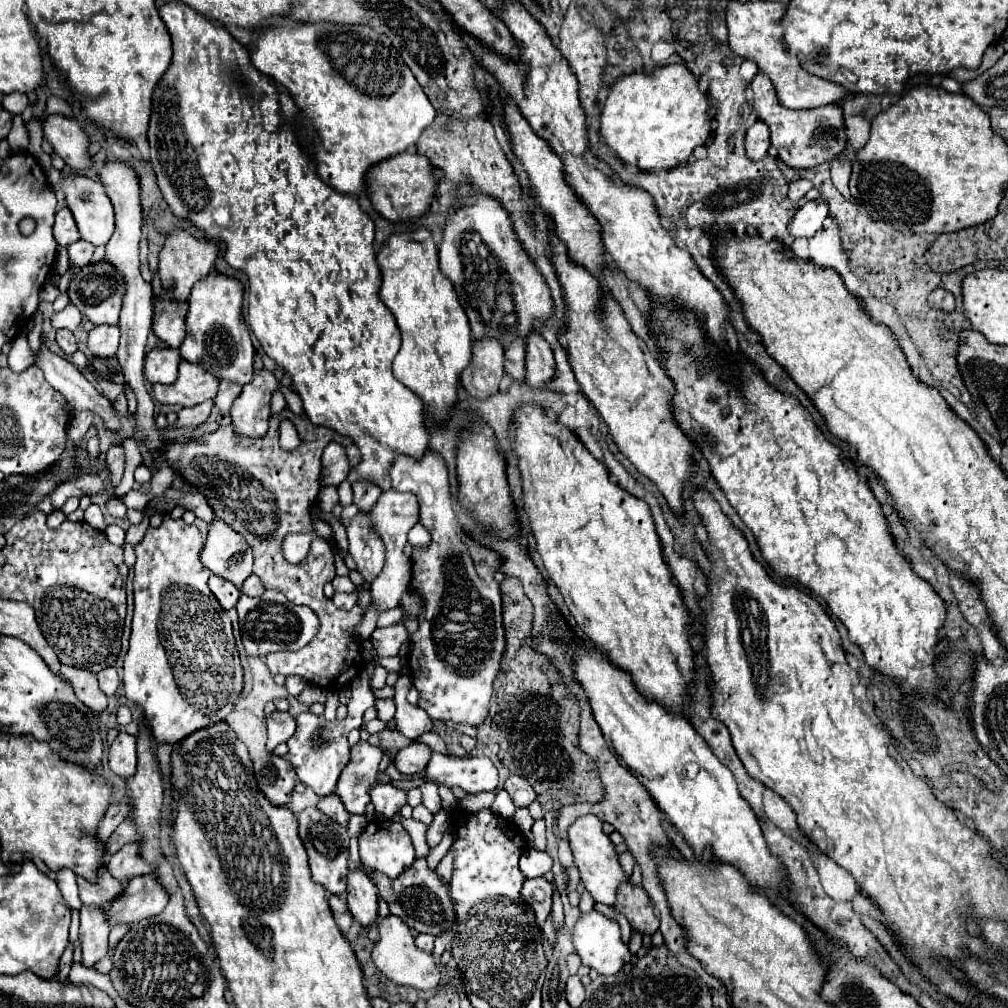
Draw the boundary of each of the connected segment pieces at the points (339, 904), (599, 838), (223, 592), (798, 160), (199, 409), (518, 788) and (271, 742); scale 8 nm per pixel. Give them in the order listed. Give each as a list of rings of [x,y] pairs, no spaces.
[[[331,894],[331,896],[329,896],[329,906],[331,906],[331,910],[333,910],[333,916],[335,916],[339,928],[343,930],[343,934],[347,934],[347,930],[349,930],[351,924],[353,924],[353,918],[351,918],[351,912],[349,912],[349,908],[347,908],[347,902],[345,902],[343,898],[339,898],[337,894]]]
[[[593,814],[581,816],[569,826],[567,842],[571,846],[575,866],[581,874],[581,882],[587,888],[587,892],[595,898],[595,902],[603,902],[603,904],[613,906],[617,888],[619,888],[621,882],[627,882],[627,878],[625,878],[625,874],[619,866],[619,860],[617,860],[617,854],[615,854],[615,848],[613,848],[611,840],[609,840],[607,834],[603,834],[601,826],[603,826],[603,822],[597,816],[593,816]]]
[[[209,576],[209,588],[215,594],[215,598],[219,600],[219,604],[223,606],[223,610],[231,610],[241,596],[241,590],[237,586],[233,586],[231,582],[227,582],[225,578],[219,578],[219,576]]]
[[[759,72],[751,80],[753,90],[753,110],[771,130],[771,146],[777,150],[777,158],[791,168],[813,168],[817,164],[829,162],[839,156],[847,144],[843,110],[837,104],[821,106],[815,110],[789,110],[779,104],[773,82]]]
[[[207,400],[203,404],[199,404],[199,406],[193,406],[193,408],[181,408],[175,426],[179,426],[179,428],[195,428],[199,424],[205,424],[209,414],[211,414],[211,408],[213,408],[213,400]]]
[[[511,776],[511,778],[505,782],[503,788],[509,792],[509,796],[511,796],[511,800],[513,800],[513,804],[515,804],[517,808],[529,806],[529,804],[535,800],[535,790],[533,790],[531,784],[529,784],[525,778],[521,778],[521,776]]]
[[[275,710],[267,716],[267,752],[273,752],[277,744],[287,742],[295,734],[295,720],[289,712]]]

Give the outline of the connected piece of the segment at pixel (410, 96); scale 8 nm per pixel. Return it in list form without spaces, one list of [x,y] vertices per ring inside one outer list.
[[[333,22],[265,26],[249,46],[249,56],[259,72],[271,76],[277,84],[287,88],[289,96],[299,108],[293,126],[297,130],[301,130],[301,126],[305,128],[307,136],[303,136],[303,142],[311,142],[311,150],[315,150],[317,174],[323,178],[323,182],[343,194],[363,194],[367,190],[365,172],[383,158],[413,148],[421,132],[435,118],[433,104],[399,52],[393,48],[391,40],[385,34],[377,34],[369,26],[339,26]]]

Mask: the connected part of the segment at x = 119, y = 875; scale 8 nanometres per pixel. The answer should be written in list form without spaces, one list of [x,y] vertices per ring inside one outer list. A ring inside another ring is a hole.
[[[135,842],[125,844],[119,852],[115,852],[109,860],[109,872],[113,878],[117,878],[119,882],[127,882],[133,876],[139,874],[147,874],[149,872],[149,862],[143,862],[143,858],[139,858],[139,846],[135,846]]]

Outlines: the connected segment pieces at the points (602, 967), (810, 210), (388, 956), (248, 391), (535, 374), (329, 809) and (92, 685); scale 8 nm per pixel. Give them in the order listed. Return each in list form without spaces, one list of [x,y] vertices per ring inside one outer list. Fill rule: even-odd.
[[[597,910],[581,914],[581,918],[577,920],[577,924],[573,928],[573,946],[575,946],[575,954],[581,958],[581,962],[585,966],[597,970],[603,976],[615,976],[615,974],[619,974],[621,968],[623,968],[623,964],[631,960],[631,952],[629,952],[629,948],[621,940],[619,924],[611,922],[609,918],[605,918]]]
[[[821,198],[811,200],[797,210],[795,218],[789,224],[789,230],[795,238],[809,238],[823,226],[823,220],[827,216],[829,216],[827,204]]]
[[[387,916],[387,918],[379,918],[377,920],[377,928],[379,928],[379,942],[373,948],[373,962],[375,966],[393,982],[401,984],[401,986],[413,986],[419,990],[431,990],[439,986],[441,980],[441,972],[431,956],[431,952],[423,952],[415,946],[413,936],[409,934],[407,924],[399,918],[399,916]]]
[[[257,370],[249,384],[231,406],[233,430],[239,438],[263,438],[269,428],[269,404],[273,392],[279,390],[279,380],[269,370]]]
[[[531,330],[527,336],[527,350],[525,350],[525,370],[527,382],[531,386],[547,386],[555,374],[555,360],[547,340]]]
[[[329,794],[327,798],[321,798],[319,804],[317,804],[317,808],[323,814],[327,814],[331,820],[335,820],[339,826],[345,826],[347,828],[349,814],[347,814],[347,810],[343,810],[343,802],[339,802],[339,798],[335,794]]]
[[[61,666],[61,676],[73,686],[77,698],[93,712],[101,714],[107,710],[107,696],[97,686],[97,676],[89,670],[79,670],[73,666]]]

